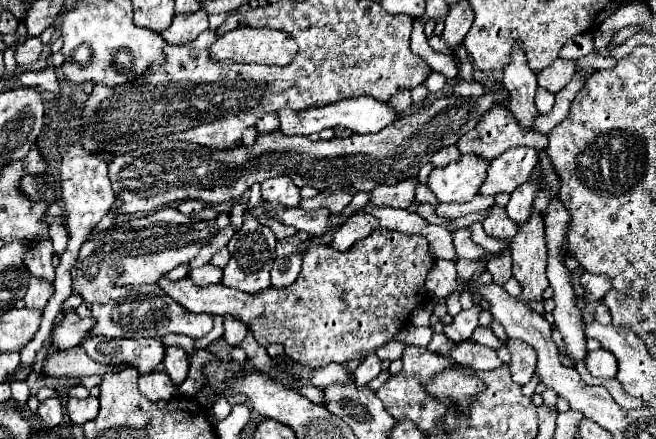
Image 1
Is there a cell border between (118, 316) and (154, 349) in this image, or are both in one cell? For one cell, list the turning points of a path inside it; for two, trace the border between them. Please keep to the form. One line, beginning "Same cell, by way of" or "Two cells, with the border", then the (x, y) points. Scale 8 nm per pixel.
Two cells, with the border (85, 339), (97, 336), (104, 336), (108, 339), (128, 338), (137, 340), (157, 336), (162, 338)

